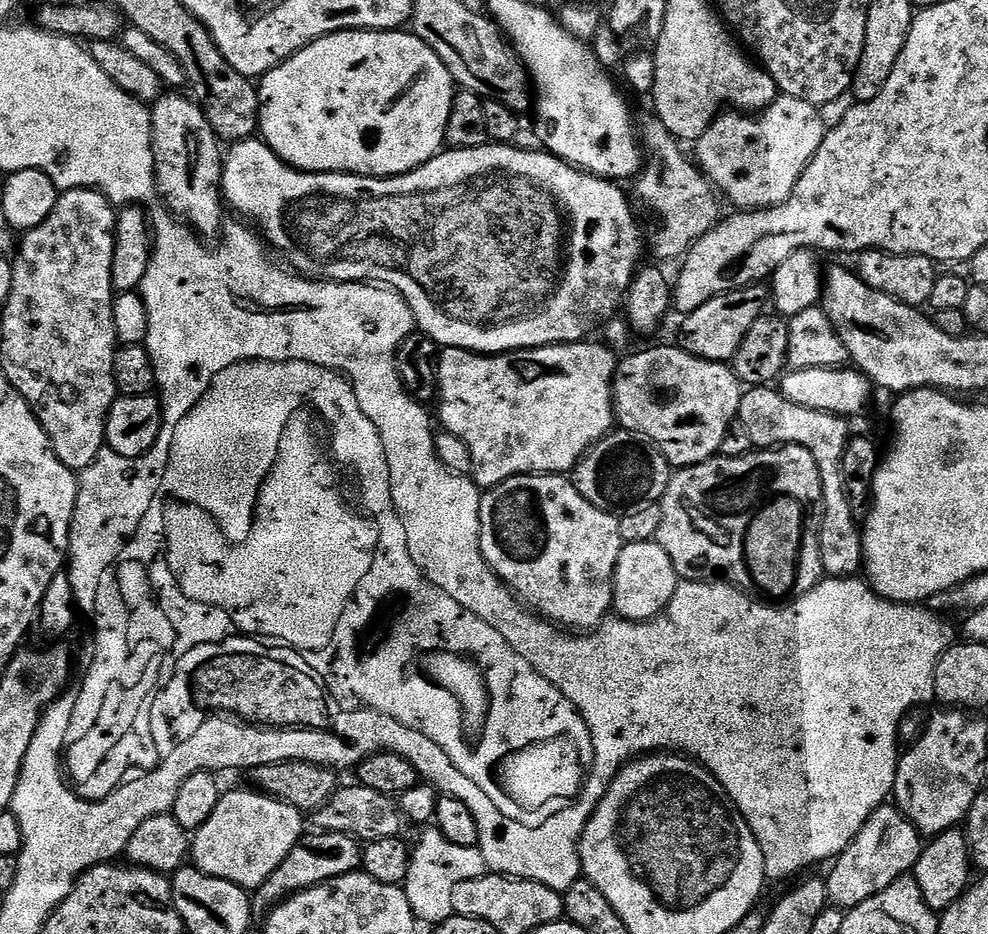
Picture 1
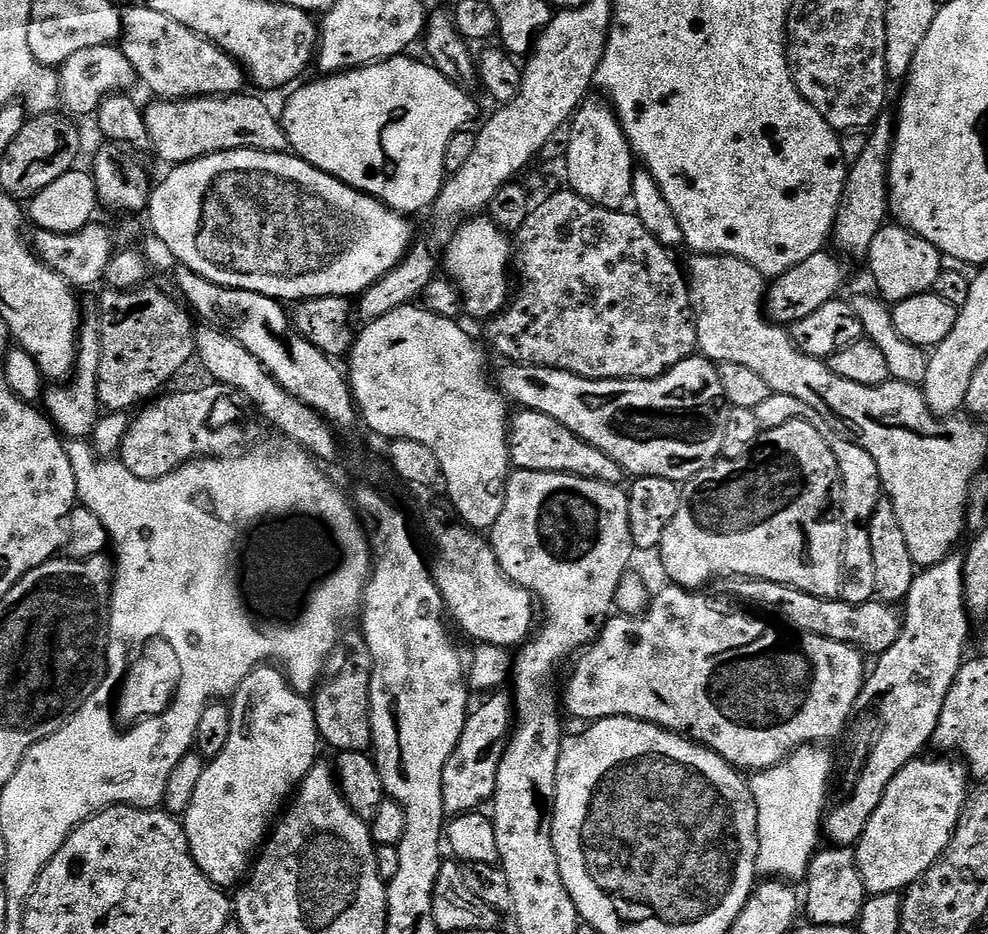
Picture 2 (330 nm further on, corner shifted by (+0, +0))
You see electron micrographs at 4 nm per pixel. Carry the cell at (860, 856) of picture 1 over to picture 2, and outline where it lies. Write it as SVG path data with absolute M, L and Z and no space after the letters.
M948 758L924 759L914 759L894 774L894 782L886 786L886 798L854 846L868 896L907 890L943 854L958 826L970 791L970 784L964 781L970 776L967 767L960 762L951 764Z

